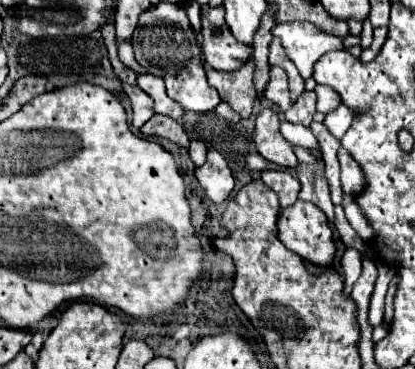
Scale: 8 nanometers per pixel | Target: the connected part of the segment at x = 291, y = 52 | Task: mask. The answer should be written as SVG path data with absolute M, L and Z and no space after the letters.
M309 21L279 23L273 29L273 35L281 39L285 53L295 63L303 79L313 75L313 65L321 59L321 55L333 49L343 49L343 39L321 31Z

